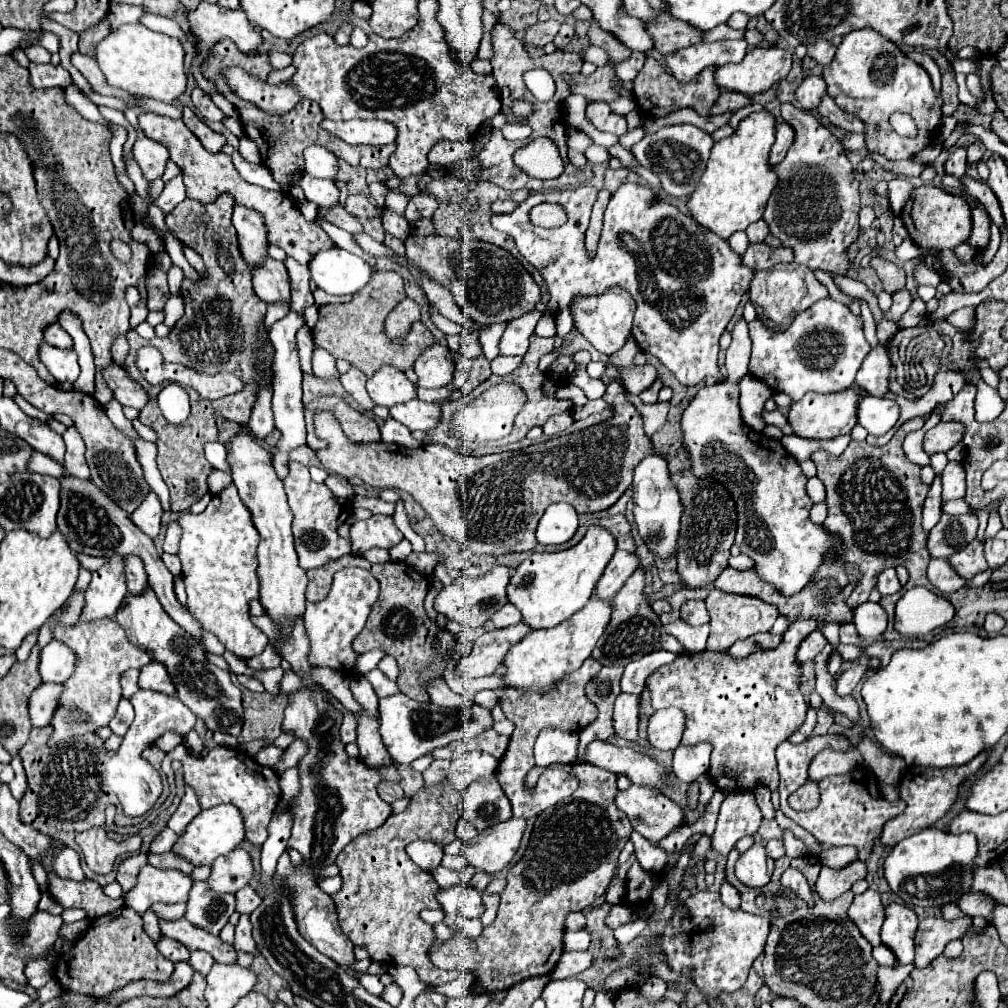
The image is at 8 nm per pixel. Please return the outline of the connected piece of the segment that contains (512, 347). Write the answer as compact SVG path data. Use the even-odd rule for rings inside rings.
M534 310L516 319L514 323L508 323L502 339L500 339L500 353L502 355L524 355L528 349L528 337L534 333L534 325L542 313Z

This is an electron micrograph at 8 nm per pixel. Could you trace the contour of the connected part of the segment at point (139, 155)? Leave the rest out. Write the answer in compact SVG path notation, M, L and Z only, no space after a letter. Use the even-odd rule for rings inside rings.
M138 137L134 143L134 157L144 173L144 177L148 181L154 181L158 177L162 177L166 163L170 159L166 147L162 147L162 143L152 141L148 137Z

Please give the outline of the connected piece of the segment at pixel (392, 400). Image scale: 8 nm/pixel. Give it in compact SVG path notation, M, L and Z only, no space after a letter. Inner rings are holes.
M382 367L366 383L368 395L376 405L392 407L416 397L416 387L406 379L400 369Z

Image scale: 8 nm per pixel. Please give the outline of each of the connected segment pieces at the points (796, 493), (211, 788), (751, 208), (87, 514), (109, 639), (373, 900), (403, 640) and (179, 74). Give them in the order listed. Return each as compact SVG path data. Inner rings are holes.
M740 319L726 353L728 375L720 385L704 385L682 415L684 443L692 459L694 475L712 475L734 495L738 507L736 545L748 549L748 557L754 559L760 579L770 583L784 597L792 597L802 591L810 575L818 571L824 555L832 557L838 553L840 539L822 531L822 525L814 527L814 523L810 523L808 513L812 499L806 493L806 475L798 461L786 453L780 441L758 435L742 421L738 383L748 373L748 361L748 325Z
M184 743L174 747L167 753L164 761L180 759L184 763L184 779L186 785L194 789L198 803L202 809L214 807L218 803L232 803L238 807L242 819L244 819L244 841L262 847L262 843L268 837L268 823L272 817L272 811L276 809L280 801L280 785L278 775L270 767L258 765L250 755L238 751L238 749L226 749L216 745L208 751L208 755L192 755Z
M762 111L746 117L732 137L726 137L712 147L710 161L694 193L688 197L690 215L698 225L728 239L732 233L744 231L750 223L762 219L770 191L774 191L774 183L778 183L774 171L766 163L772 143L774 117L768 111Z
M62 475L60 477L60 511L58 511L58 531L64 535L68 547L74 553L84 553L92 557L110 557L114 553L120 555L136 555L142 559L144 569L148 573L148 583L152 591L156 593L158 601L162 603L164 611L180 625L184 627L190 635L200 639L202 625L188 613L186 607L182 607L174 595L174 583L172 583L172 573L166 569L162 559L156 553L154 543L150 537L146 537L128 517L126 511L122 511L110 497L106 497L92 481L78 479L74 475Z
M98 619L80 625L56 625L54 637L76 653L76 669L64 683L64 691L58 697L58 709L50 723L54 731L48 737L48 747L56 747L72 737L96 733L108 725L116 715L116 707L122 697L118 675L132 667L140 669L152 661L146 651L134 647L126 639L124 629L112 619Z
M440 783L436 787L422 787L414 797L410 797L410 805L406 811L402 811L398 815L390 815L386 819L386 823L380 825L378 829L358 835L354 841L350 841L340 851L340 855L334 861L336 867L340 869L342 889L338 893L334 893L332 899L336 903L338 923L340 923L342 931L350 937L350 941L354 945L364 947L372 961L390 961L394 965L410 965L418 971L420 981L432 983L432 985L444 985L448 981L454 981L456 977L460 977L460 971L438 969L428 959L428 951L434 941L434 931L432 931L432 925L424 923L418 917L418 913L422 909L438 909L438 901L434 899L434 891L438 891L438 883L434 881L432 873L410 863L408 855L404 853L404 847L414 839L436 841L443 847L454 840L456 823L464 815L464 803L462 803L464 794L448 791L444 787L446 787L444 783Z
M346 555L346 557L340 557L336 561L326 563L324 567L316 567L316 569L306 571L306 577L308 577L306 599L310 603L318 603L320 599L324 599L330 591L332 575L336 571L340 571L344 567L352 567L352 565L368 569L374 575L374 579L378 579L378 583L380 583L378 603L374 603L372 613L366 621L366 627L354 639L354 651L356 653L366 653L366 651L372 651L372 649L382 649L384 653L392 655L398 661L398 667L400 667L400 675L398 675L400 693L404 693L406 697L416 699L416 701L428 701L424 681L430 679L430 677L440 677L440 671L438 673L428 671L428 675L424 675L424 671L434 663L442 665L444 659L452 653L452 645L454 645L454 635L440 629L438 623L434 625L426 617L424 597L428 593L428 579L422 573L418 573L416 569L408 567L406 563L390 561L390 563L382 563L382 565L372 565L364 557Z
M142 23L122 25L114 29L96 45L94 59L104 73L108 85L130 91L134 95L174 103L186 89L182 43L178 43L178 39L166 33L150 31Z

